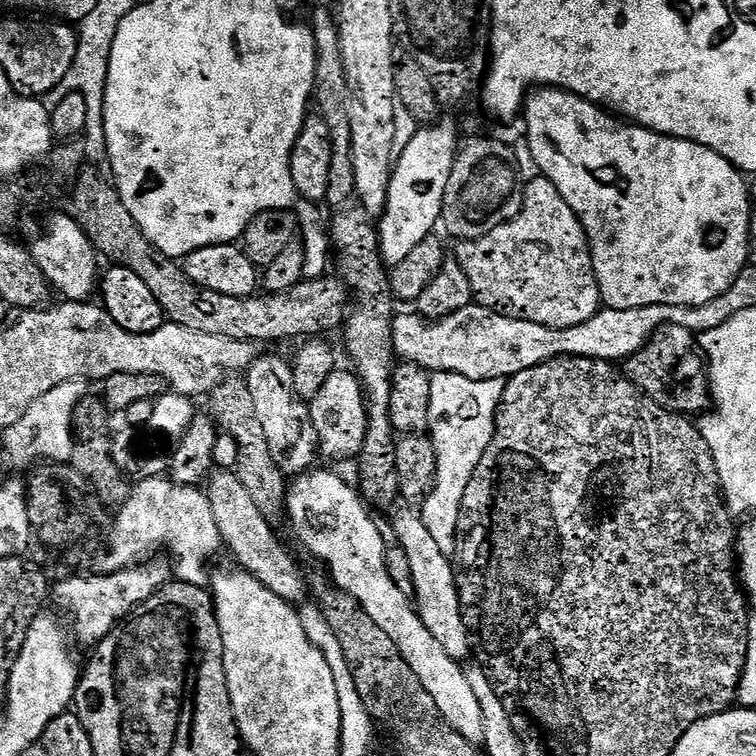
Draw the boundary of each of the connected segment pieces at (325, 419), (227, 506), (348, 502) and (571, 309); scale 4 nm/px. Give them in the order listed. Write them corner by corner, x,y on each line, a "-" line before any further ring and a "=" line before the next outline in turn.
336,370
326,378
322,390
310,402
314,430
317,431
319,455
325,460
348,460
356,458
363,446
367,432
367,406
364,389
351,371
=
233,471
216,474
211,477
212,485
207,485
206,493
223,545
232,552
235,563
258,578
268,590
293,606
299,605
298,602
307,599
307,581
303,575
300,576
293,558
274,534
269,517
258,510
254,498
250,497
250,492
=
318,471
297,475
286,488
286,517
297,542
314,559
325,564
323,567
332,583
353,596
374,624
388,634
423,689
438,706
444,721
471,744
479,745
484,739
482,710
468,684
465,669
459,661
446,654
424,626
411,599
400,593
398,586
391,581
384,556
386,537
376,529
372,512
366,507
360,492
334,473
=
539,174
533,176
532,181
527,181
524,184
524,205
520,207
519,214
510,222
506,222
502,226
490,230
490,234
486,234
482,238
457,243
455,245
457,248
456,254
454,254
454,260
460,264
462,270
465,271
466,278
469,279
475,303
480,304
484,308
493,308
495,312
502,312
506,316
513,316
519,320
538,322
547,328
573,328
590,318
594,318
594,314
599,312
602,307
600,287
594,274
594,256
592,257
592,248
588,245
591,244
590,238
584,233
582,222
574,214
574,210
570,210
566,198
562,198
562,194
558,194
554,182
550,182
545,176

